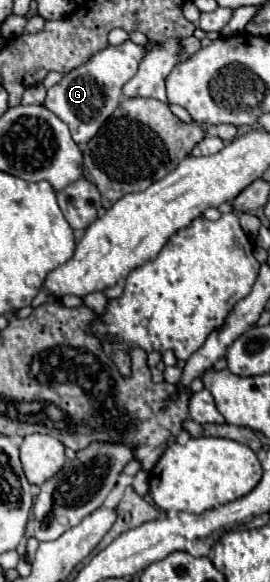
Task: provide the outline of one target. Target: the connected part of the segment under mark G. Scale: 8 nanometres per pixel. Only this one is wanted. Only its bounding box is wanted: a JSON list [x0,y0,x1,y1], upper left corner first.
[44,40,160,144]

